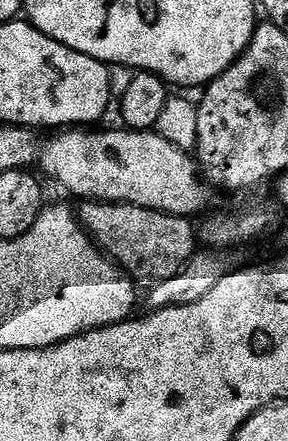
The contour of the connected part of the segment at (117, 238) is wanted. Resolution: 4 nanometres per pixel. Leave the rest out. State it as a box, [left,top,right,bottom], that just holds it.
[77,200,197,284]

